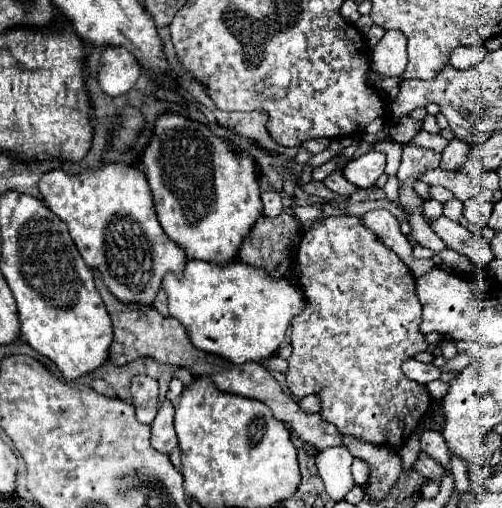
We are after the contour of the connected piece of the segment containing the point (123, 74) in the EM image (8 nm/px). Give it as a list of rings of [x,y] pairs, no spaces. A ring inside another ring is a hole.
[[[106,47],[100,59],[98,81],[104,93],[116,97],[132,89],[142,67],[126,47]]]

